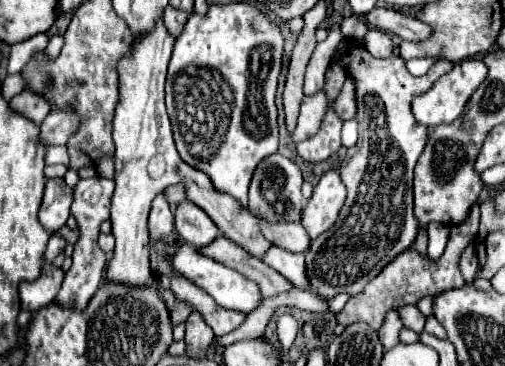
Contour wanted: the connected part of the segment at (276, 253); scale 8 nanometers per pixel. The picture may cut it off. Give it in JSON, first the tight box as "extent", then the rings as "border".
{"extent":[262,245,308,287],"border":[[[272,245],[262,255],[262,261],[266,265],[274,267],[276,271],[280,271],[294,287],[308,287],[306,273],[304,273],[304,255],[292,253],[292,251],[284,251],[282,247]]]}

